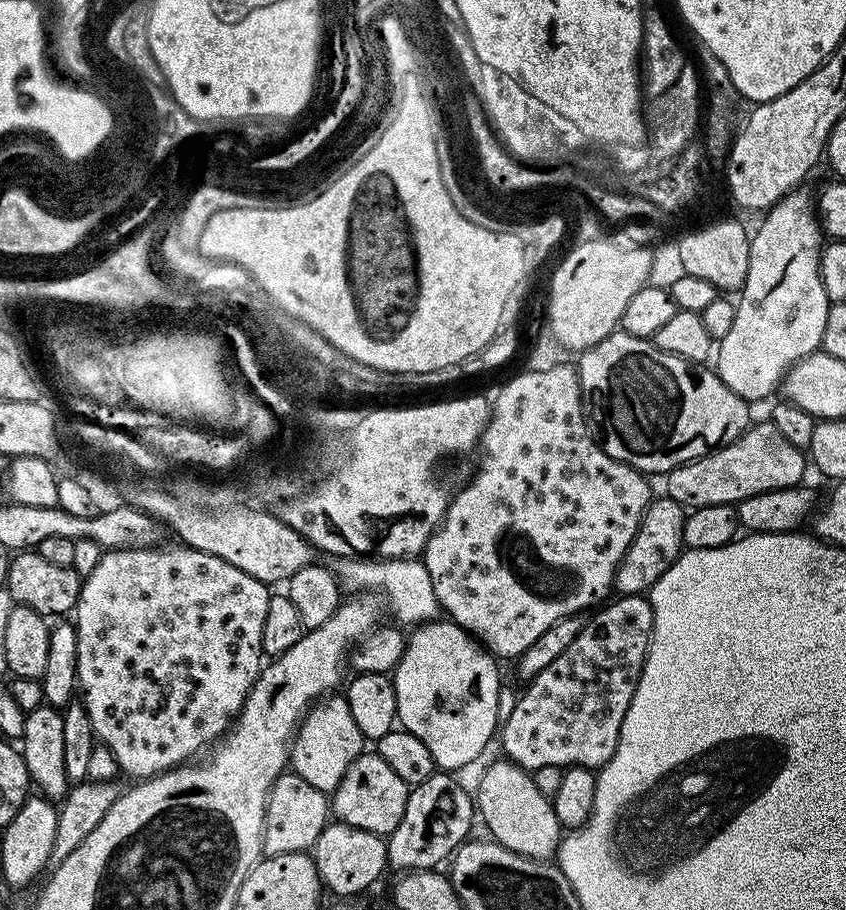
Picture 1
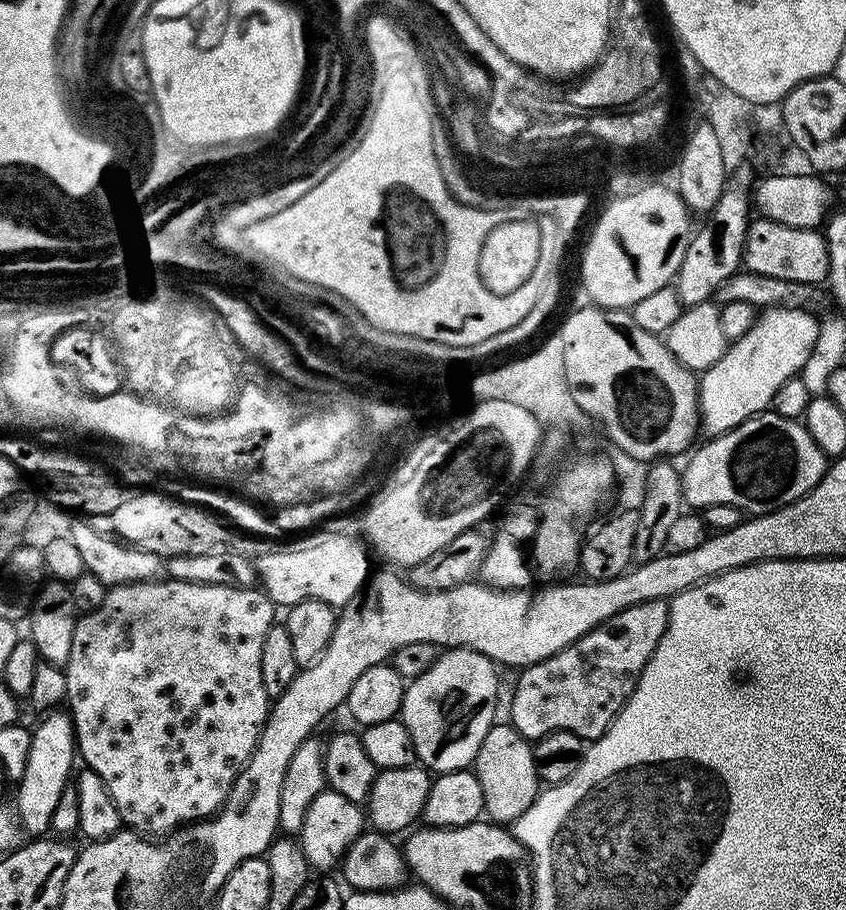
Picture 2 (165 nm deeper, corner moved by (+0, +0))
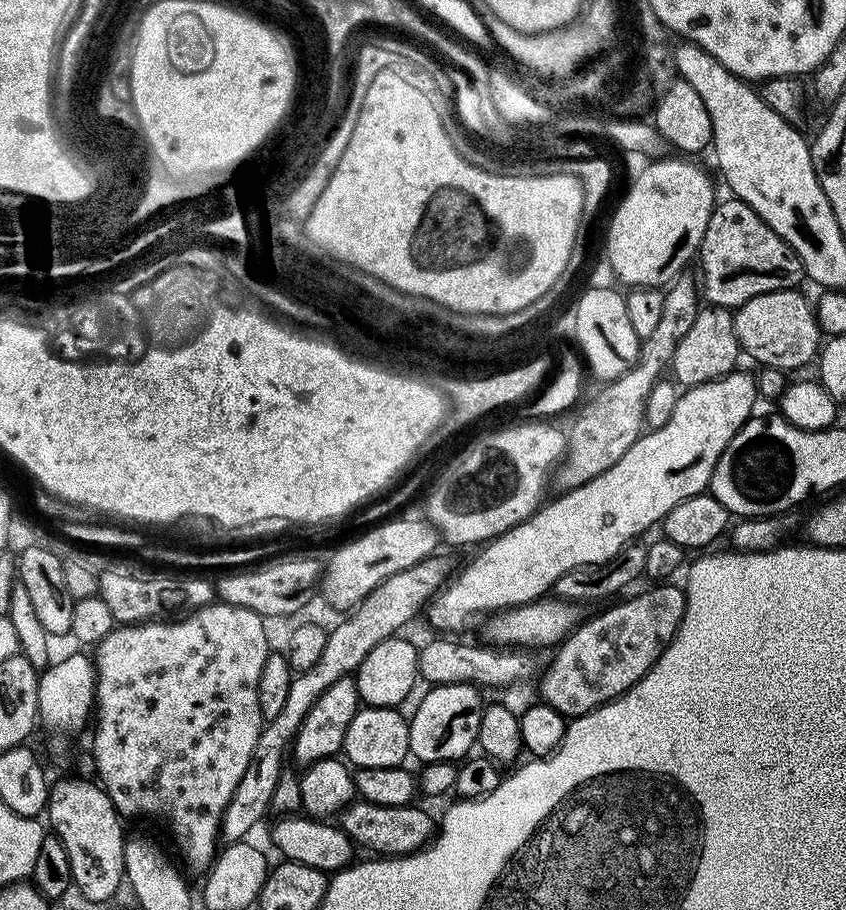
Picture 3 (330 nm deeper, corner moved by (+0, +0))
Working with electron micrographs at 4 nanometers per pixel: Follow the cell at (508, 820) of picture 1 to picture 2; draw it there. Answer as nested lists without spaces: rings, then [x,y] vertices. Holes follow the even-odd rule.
[[[510,722],[493,723],[482,738],[474,761],[478,782],[482,782],[484,812],[489,821],[501,826],[511,825],[534,803],[542,788],[540,773],[536,770],[536,754],[533,745]]]

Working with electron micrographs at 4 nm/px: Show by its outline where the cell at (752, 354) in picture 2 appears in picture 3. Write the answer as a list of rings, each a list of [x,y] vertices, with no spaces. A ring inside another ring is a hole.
[[[733,370],[720,380],[711,380],[687,389],[679,397],[670,420],[661,429],[645,431],[602,474],[577,488],[567,489],[557,500],[545,503],[536,509],[527,520],[515,524],[508,532],[487,541],[480,552],[464,569],[457,571],[452,579],[432,597],[426,608],[426,617],[444,634],[460,634],[467,624],[472,624],[476,616],[487,617],[501,610],[531,604],[534,600],[547,597],[555,589],[558,578],[575,568],[591,564],[605,564],[614,558],[628,544],[633,543],[647,528],[656,528],[664,516],[670,514],[674,506],[686,499],[703,493],[711,485],[722,450],[734,438],[736,431],[753,415],[758,393],[756,378],[750,371]]]

